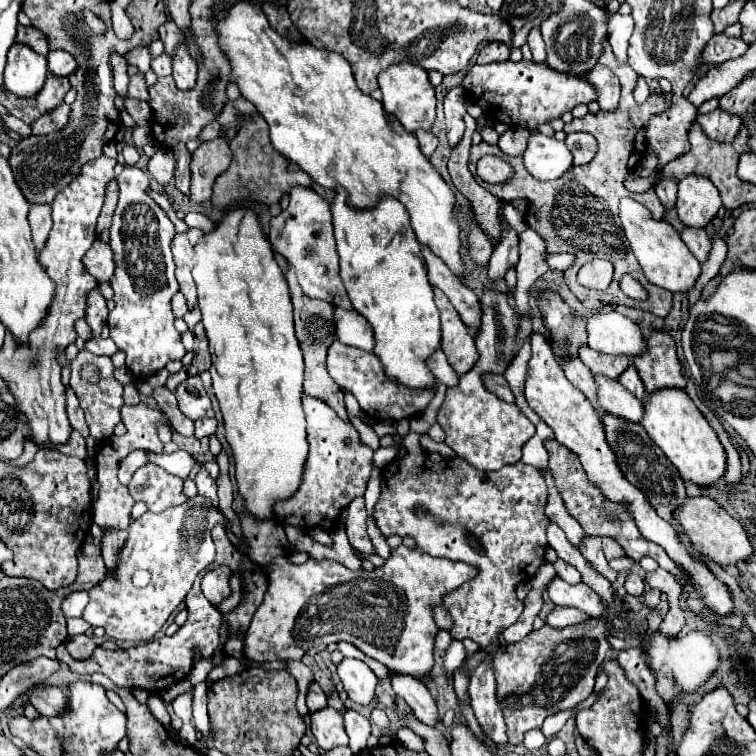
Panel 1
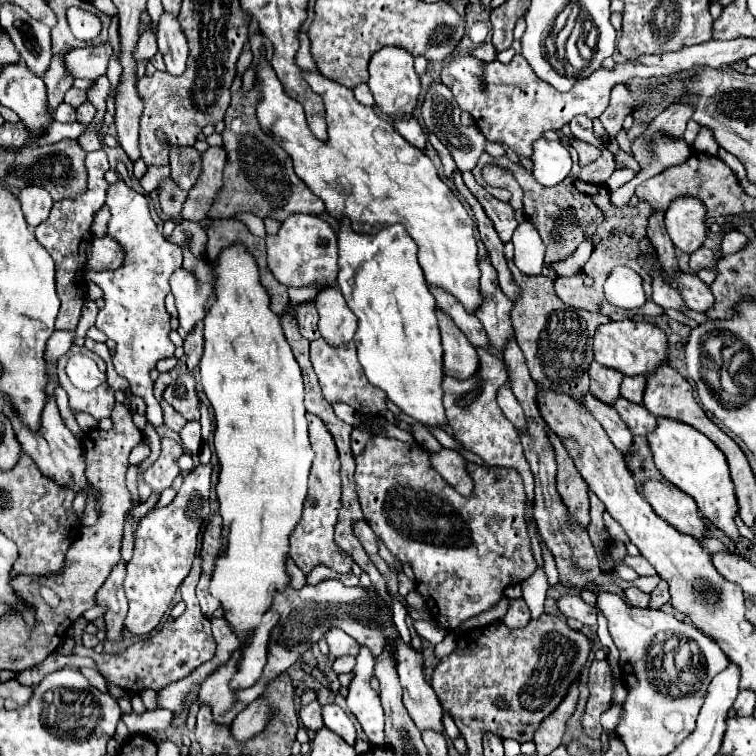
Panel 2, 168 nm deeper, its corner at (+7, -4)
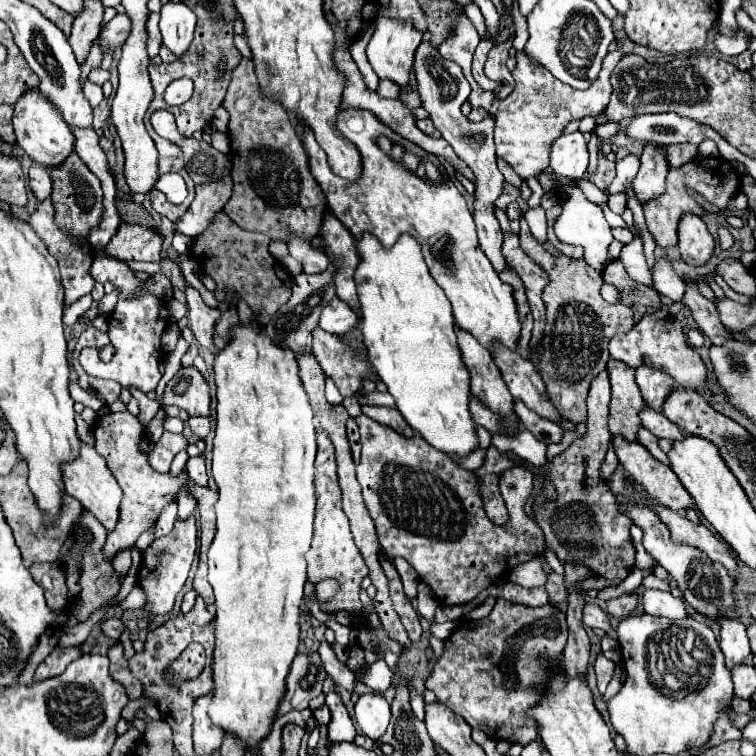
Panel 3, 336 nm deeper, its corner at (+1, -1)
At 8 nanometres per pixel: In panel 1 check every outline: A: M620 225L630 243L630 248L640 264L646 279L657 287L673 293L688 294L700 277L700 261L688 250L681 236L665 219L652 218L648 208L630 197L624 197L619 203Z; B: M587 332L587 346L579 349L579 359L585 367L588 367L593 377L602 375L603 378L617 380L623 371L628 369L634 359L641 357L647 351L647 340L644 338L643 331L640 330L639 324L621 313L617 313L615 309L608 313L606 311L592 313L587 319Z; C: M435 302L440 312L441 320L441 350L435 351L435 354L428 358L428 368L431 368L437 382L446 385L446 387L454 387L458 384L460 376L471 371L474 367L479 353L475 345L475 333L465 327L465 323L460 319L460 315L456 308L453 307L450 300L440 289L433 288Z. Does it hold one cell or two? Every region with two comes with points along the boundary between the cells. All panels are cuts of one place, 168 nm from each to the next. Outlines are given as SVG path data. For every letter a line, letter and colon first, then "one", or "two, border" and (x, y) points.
A: one
B: two, border (587, 346), (605, 354), (622, 354), (631, 362)
C: two, border (441, 349), (449, 365), (460, 375)

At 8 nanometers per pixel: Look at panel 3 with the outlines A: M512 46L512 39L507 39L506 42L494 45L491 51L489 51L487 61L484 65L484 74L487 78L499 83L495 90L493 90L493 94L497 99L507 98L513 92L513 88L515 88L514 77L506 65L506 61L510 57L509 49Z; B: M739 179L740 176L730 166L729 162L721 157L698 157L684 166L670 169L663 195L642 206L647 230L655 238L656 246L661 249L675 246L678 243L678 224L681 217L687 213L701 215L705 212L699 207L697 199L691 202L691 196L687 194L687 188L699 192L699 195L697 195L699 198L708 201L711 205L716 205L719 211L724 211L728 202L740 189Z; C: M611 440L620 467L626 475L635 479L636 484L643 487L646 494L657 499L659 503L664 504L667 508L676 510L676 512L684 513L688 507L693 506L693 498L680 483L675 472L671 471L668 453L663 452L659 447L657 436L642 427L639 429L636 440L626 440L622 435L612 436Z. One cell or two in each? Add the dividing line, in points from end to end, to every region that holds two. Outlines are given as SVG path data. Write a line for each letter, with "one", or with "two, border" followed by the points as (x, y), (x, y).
A: one
B: one
C: two, border (636, 440), (656, 459), (669, 465)

